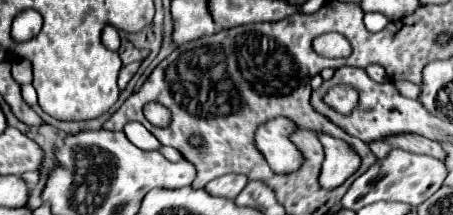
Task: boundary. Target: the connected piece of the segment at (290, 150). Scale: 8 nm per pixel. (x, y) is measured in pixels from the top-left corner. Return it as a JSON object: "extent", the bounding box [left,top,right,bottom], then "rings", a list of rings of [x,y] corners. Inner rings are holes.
{"extent":[256,118,302,174],"rings":[[[286,118],[270,120],[256,132],[258,150],[262,150],[270,168],[277,174],[286,174],[292,172],[294,168],[300,168],[302,156],[296,150],[296,146],[288,140],[292,132],[294,124]]]}

